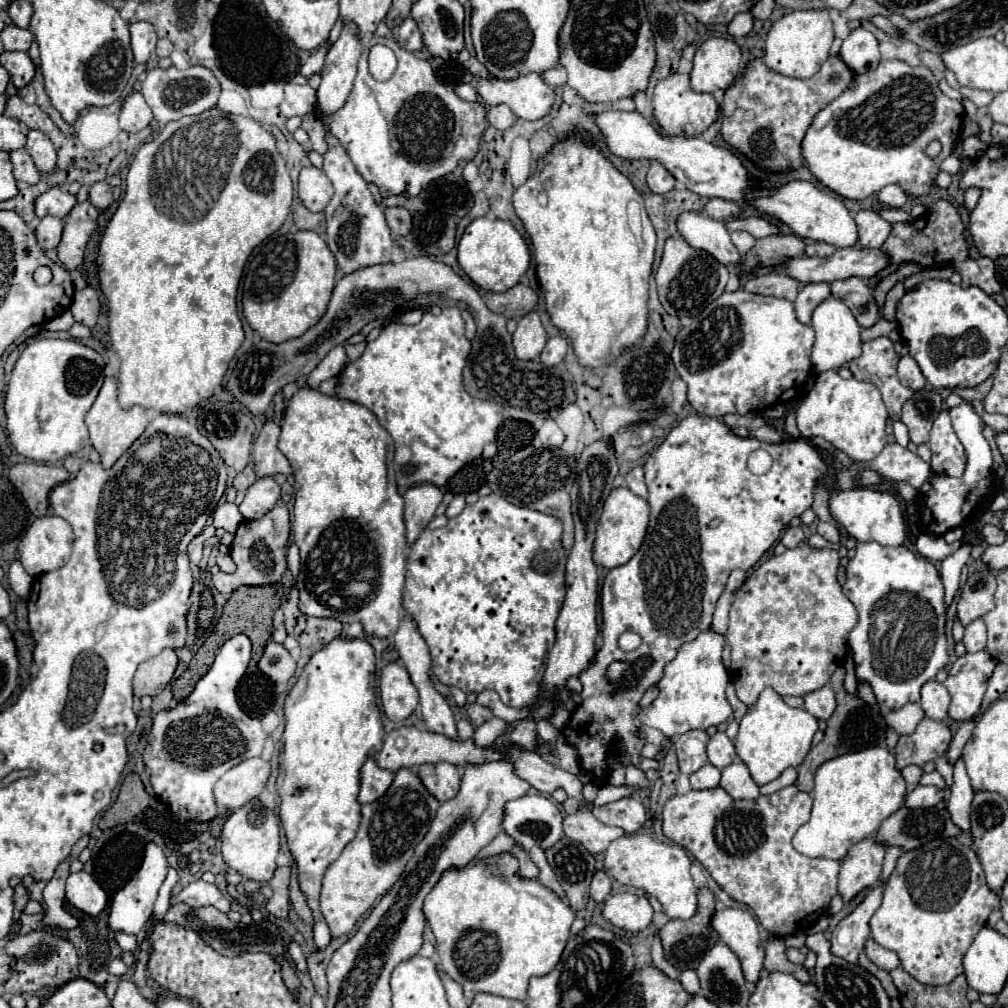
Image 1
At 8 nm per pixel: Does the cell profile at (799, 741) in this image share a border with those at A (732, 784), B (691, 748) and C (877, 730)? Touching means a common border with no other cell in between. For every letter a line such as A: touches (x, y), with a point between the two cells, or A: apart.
A: touches (749, 772)
B: apart
C: touches (805, 757)

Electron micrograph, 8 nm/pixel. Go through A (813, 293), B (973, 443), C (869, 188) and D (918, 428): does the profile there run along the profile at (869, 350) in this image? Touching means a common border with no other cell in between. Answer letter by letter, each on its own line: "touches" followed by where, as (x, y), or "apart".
A: apart
B: apart
C: apart
D: touches (904, 404)

